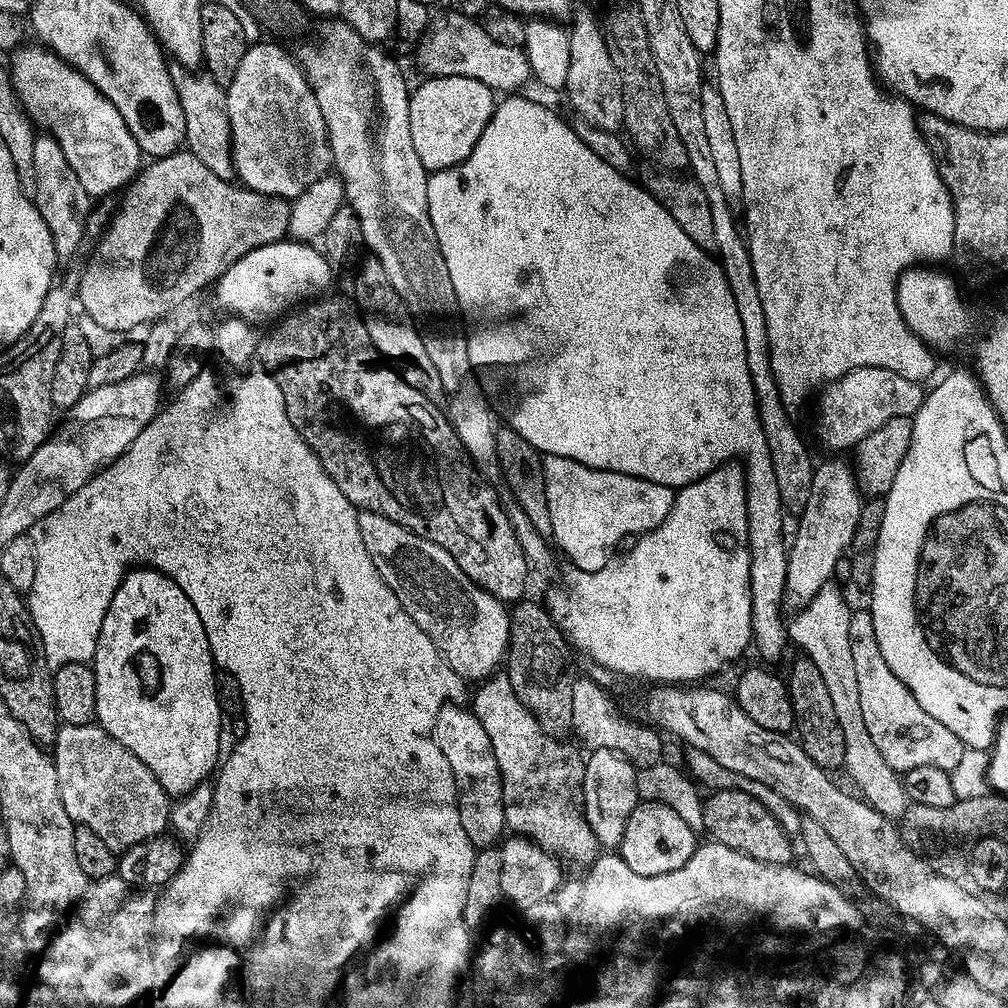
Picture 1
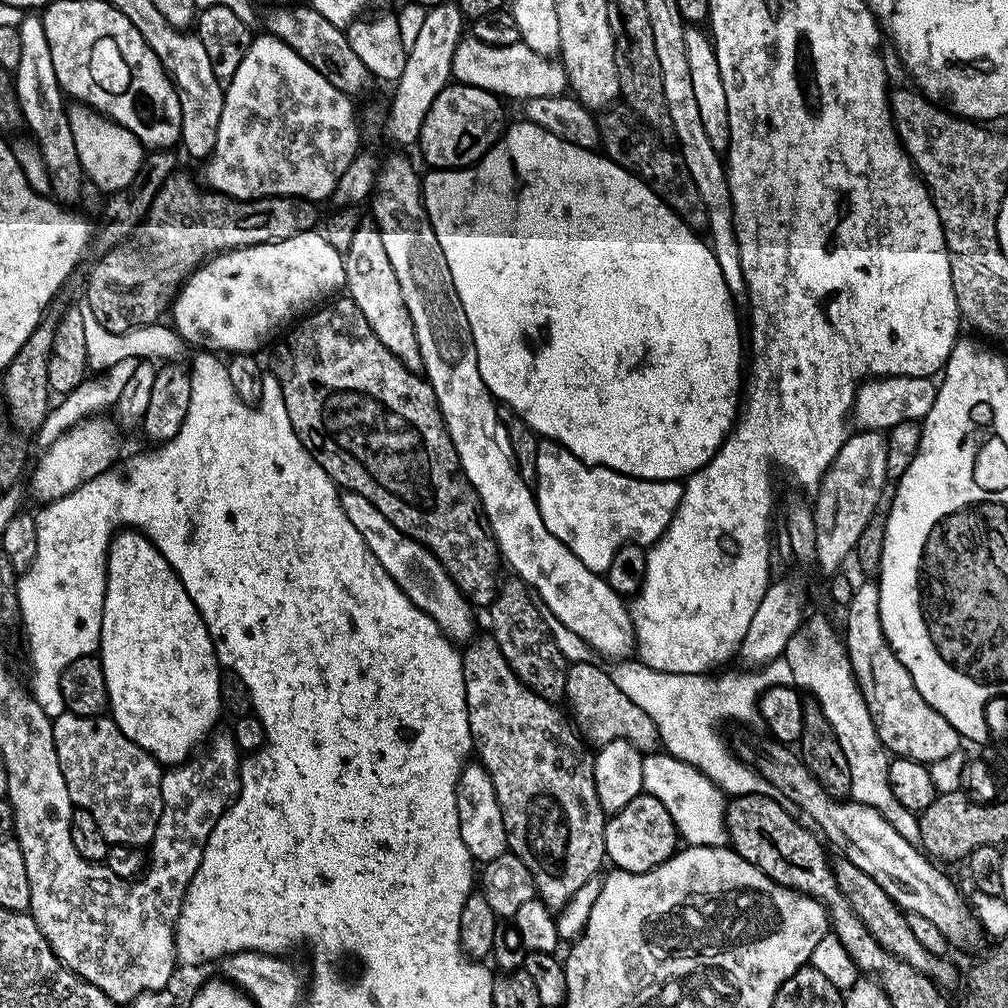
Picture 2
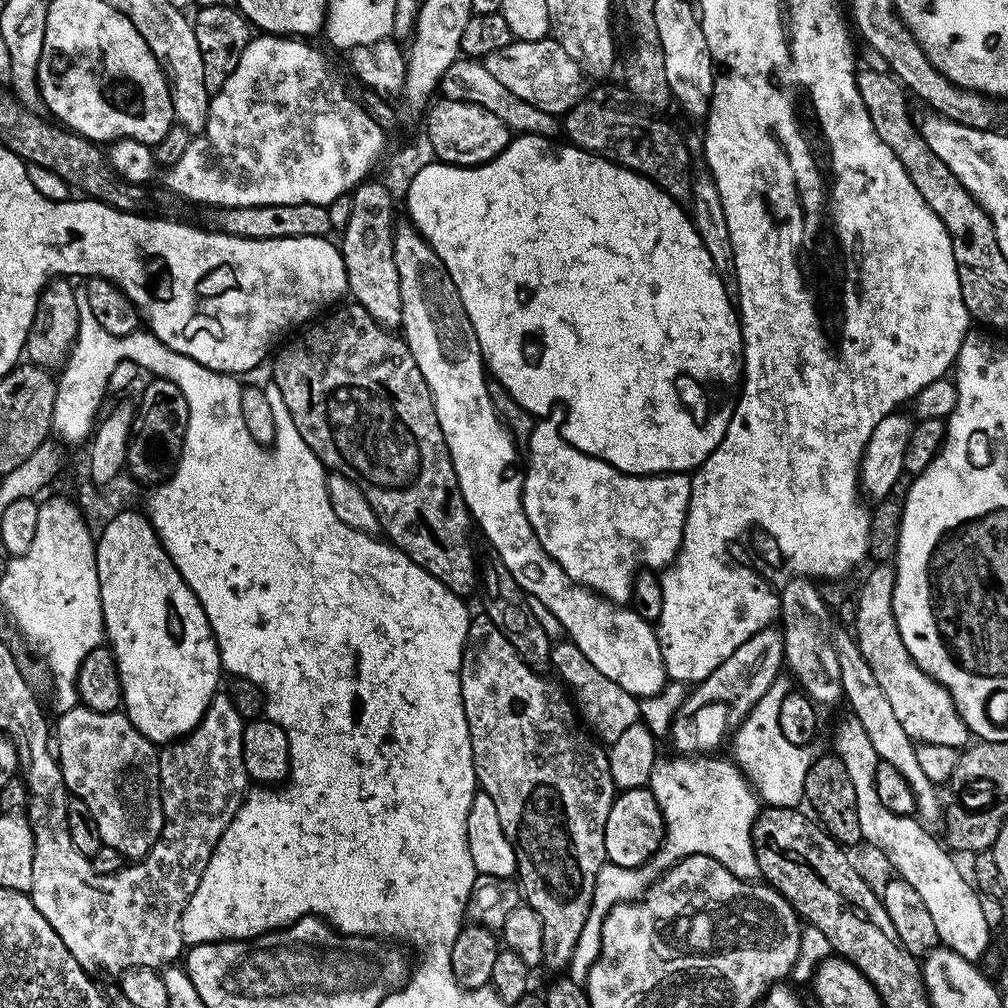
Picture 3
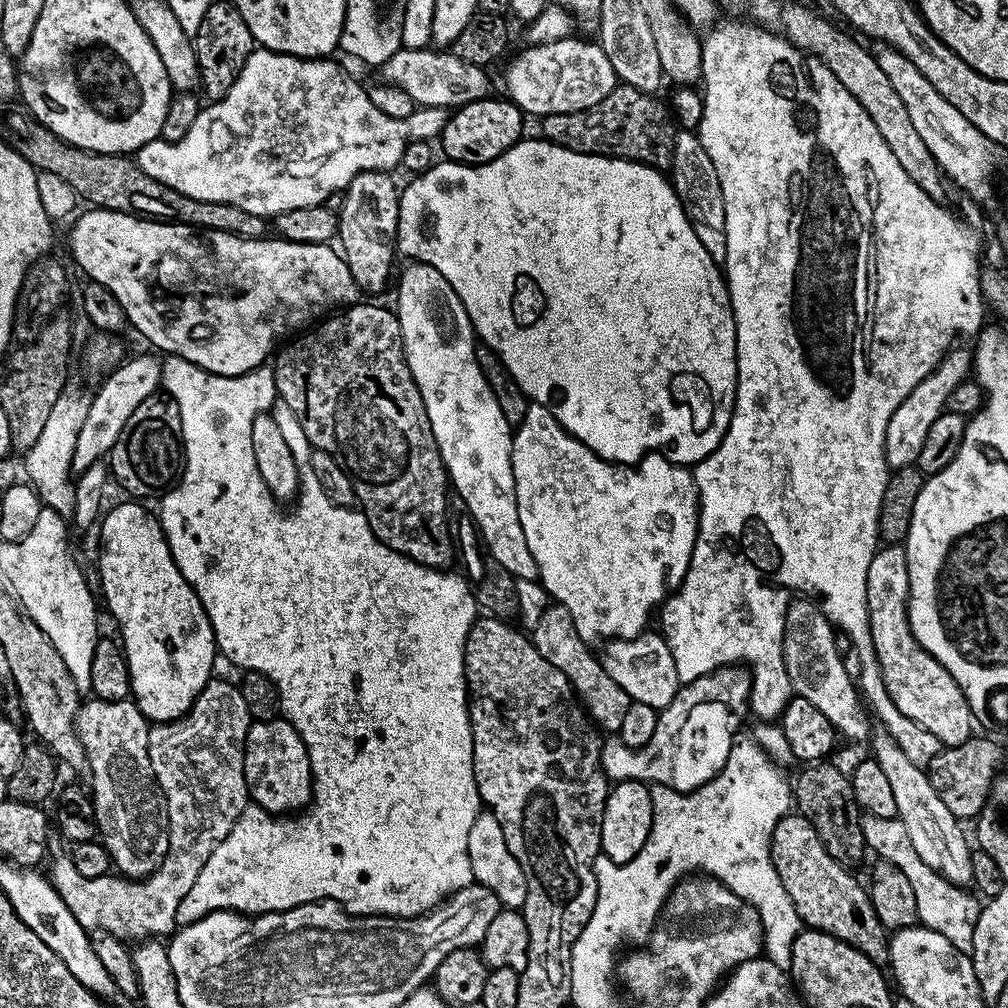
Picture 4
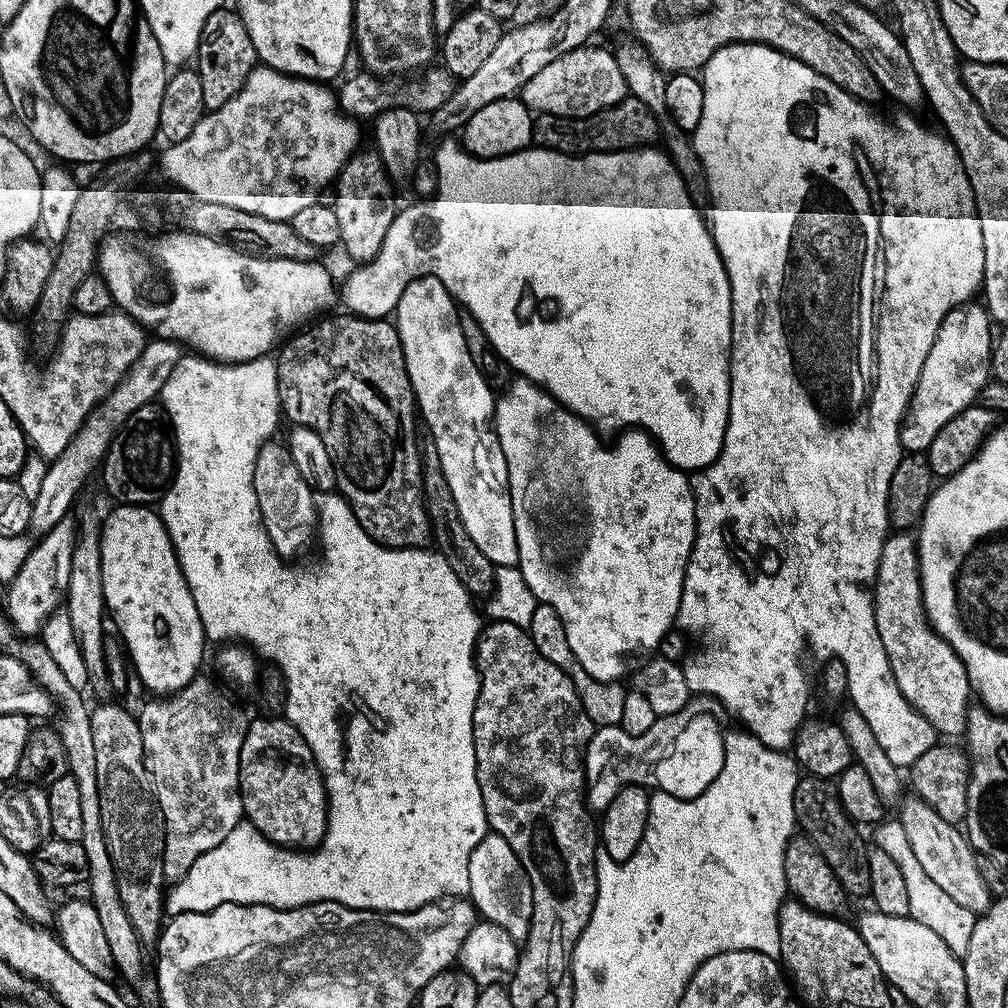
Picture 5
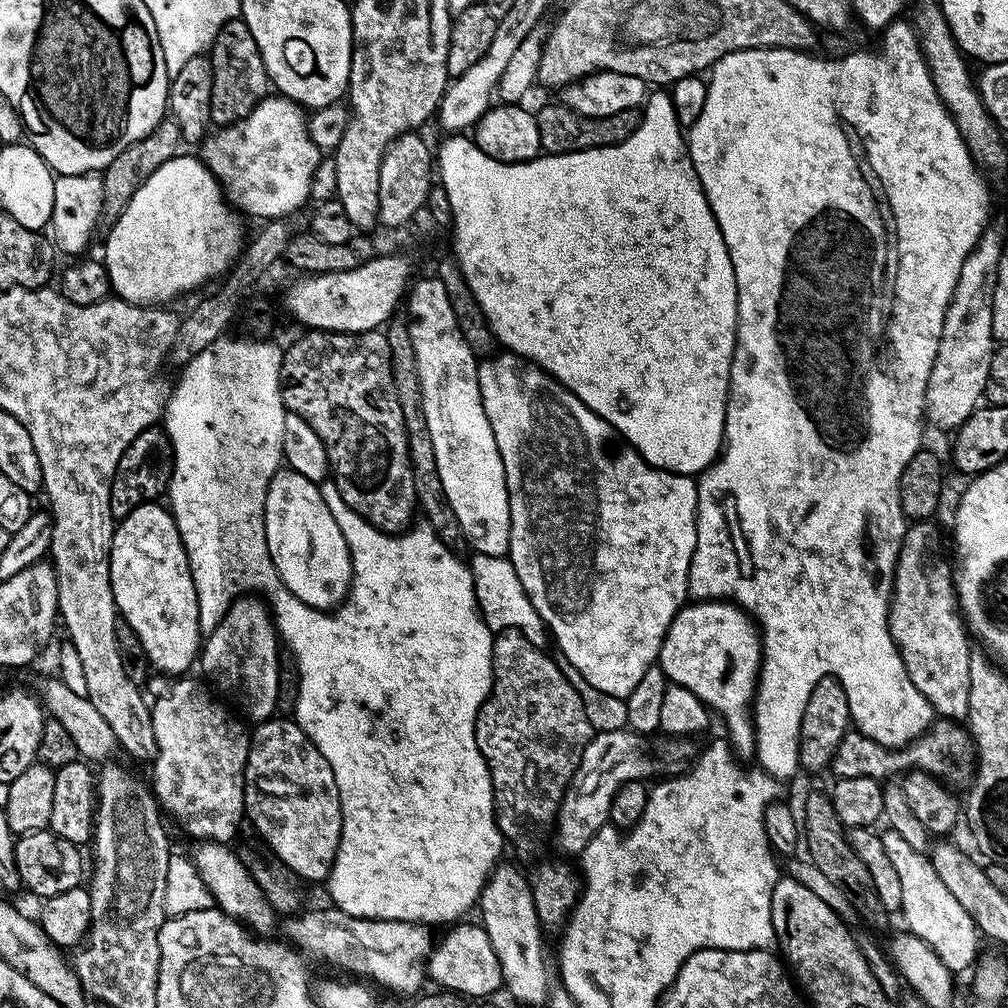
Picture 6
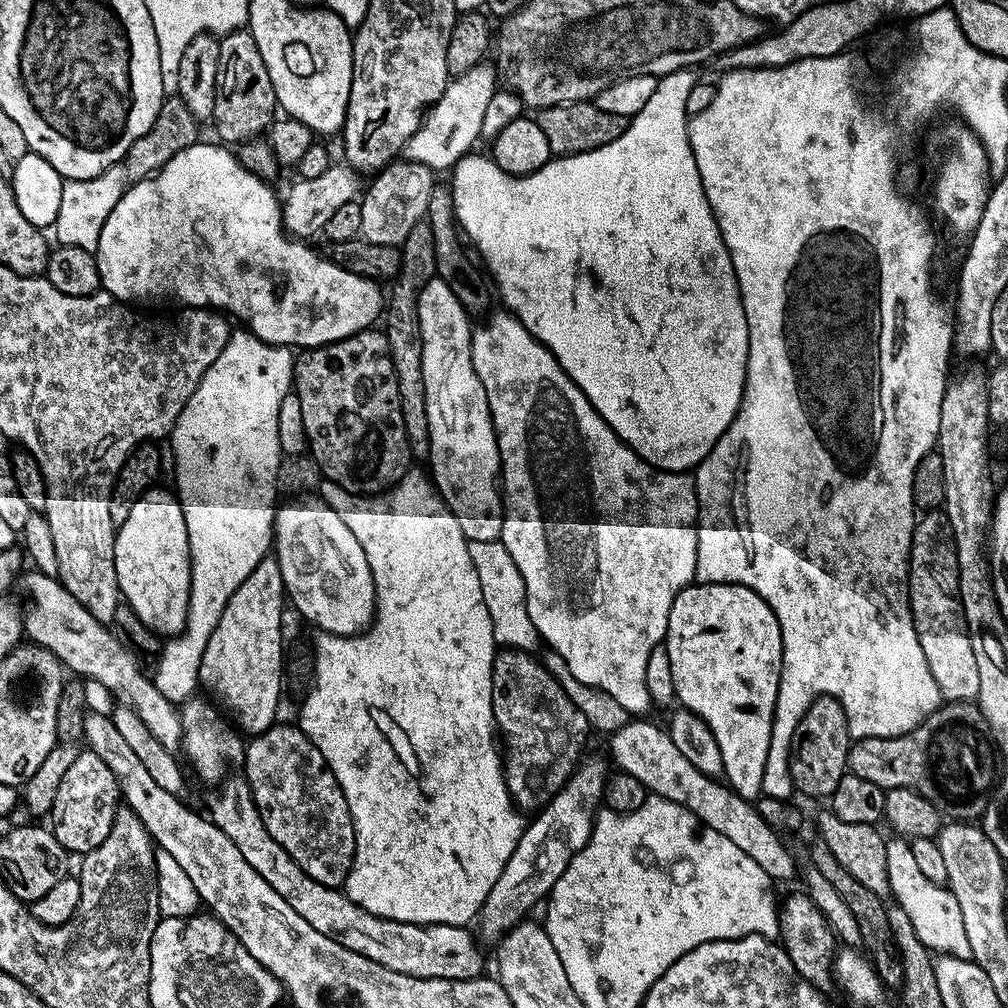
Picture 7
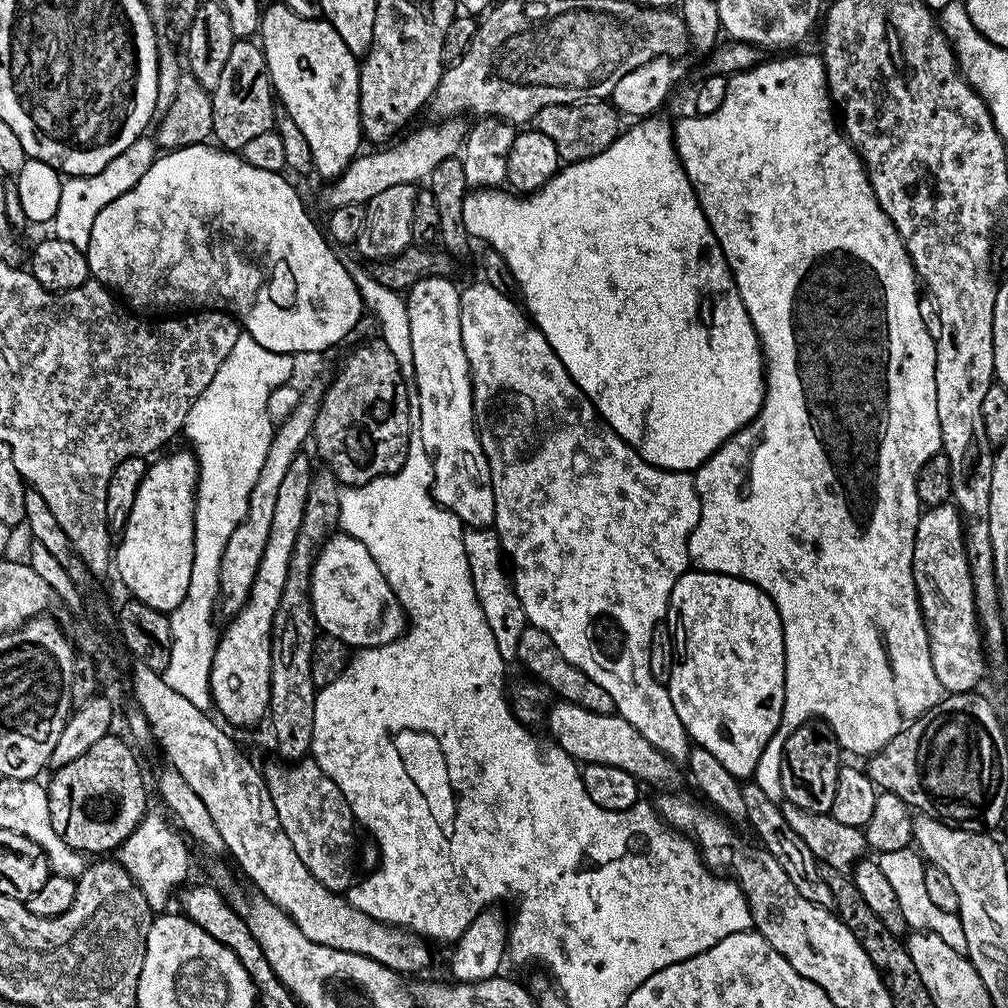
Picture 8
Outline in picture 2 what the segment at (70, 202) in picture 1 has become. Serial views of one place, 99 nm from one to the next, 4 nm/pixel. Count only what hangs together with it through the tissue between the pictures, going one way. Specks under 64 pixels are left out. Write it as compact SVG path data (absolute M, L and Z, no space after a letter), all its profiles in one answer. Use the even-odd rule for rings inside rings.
M24 14L19 24L22 40L22 58L14 70L16 97L20 103L23 123L28 124L31 139L35 141L49 175L51 195L57 201L76 200L86 185L86 177L78 150L74 146L74 136L70 130L66 97L60 91L60 83L54 74L54 62L50 58L50 42L46 42L46 28L39 15Z

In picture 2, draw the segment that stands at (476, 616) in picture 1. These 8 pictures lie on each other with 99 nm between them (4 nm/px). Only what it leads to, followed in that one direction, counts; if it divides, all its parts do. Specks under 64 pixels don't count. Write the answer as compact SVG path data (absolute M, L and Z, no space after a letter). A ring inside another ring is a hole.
M341 491L340 505L342 514L346 514L346 518L350 518L354 530L358 530L358 534L362 534L362 542L366 542L370 554L374 554L374 558L378 558L382 570L386 570L386 574L390 574L390 578L394 578L394 582L400 587L402 594L406 594L406 598L410 598L410 602L415 608L428 615L444 631L444 635L449 640L453 642L471 641L477 631L477 629L475 630L476 620L472 617L473 605L469 604L463 592L450 578L450 574L444 569L438 557L424 544L402 534L402 530L398 530L398 526L394 526L394 522L390 522L390 518L386 518L386 514L382 514L382 510L378 510L378 506L374 506L374 502L362 498L362 494Z

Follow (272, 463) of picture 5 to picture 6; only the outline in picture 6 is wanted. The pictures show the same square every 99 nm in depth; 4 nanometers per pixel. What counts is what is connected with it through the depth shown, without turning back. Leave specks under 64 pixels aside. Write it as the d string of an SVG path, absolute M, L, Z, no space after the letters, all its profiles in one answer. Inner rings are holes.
M280 467L270 478L266 490L264 529L272 565L294 598L311 608L325 610L331 610L343 601L348 595L349 584L353 583L354 561L317 481L302 478L302 474L290 467Z

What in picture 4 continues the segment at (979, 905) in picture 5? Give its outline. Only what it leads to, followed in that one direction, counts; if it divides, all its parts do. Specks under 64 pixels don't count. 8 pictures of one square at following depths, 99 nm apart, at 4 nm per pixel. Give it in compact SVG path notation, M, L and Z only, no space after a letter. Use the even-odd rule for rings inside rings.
M873 731L871 746L873 752L871 755L876 764L882 766L882 774L886 774L890 782L890 790L894 793L896 815L902 826L906 826L906 834L910 834L910 846L914 846L918 858L922 858L926 866L930 866L939 876L945 876L950 883L961 886L971 885L973 849L968 848L968 840L960 829L961 821L950 812L942 799L938 798L927 771L914 766L914 762L910 762L910 758L902 754L898 742L894 742L889 732Z

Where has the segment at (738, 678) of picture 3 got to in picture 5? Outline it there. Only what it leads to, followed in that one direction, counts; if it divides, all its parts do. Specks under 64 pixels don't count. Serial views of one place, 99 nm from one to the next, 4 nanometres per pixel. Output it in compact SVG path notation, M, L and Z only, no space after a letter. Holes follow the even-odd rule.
M697 695L689 699L678 714L657 716L650 730L644 734L628 734L621 726L600 726L592 733L592 741L584 755L584 782L586 785L586 803L593 813L603 813L610 806L612 798L631 784L639 784L641 788L669 792L683 800L692 800L699 792L705 792L718 778L724 765L724 732L720 724L712 716L725 715L726 709L711 696Z

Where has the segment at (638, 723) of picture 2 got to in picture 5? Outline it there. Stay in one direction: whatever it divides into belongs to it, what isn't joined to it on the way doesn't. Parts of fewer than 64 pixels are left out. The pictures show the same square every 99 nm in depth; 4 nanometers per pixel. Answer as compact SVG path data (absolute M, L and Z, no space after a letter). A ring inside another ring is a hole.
M537 603L533 620L530 622L526 631L538 646L540 653L546 658L550 658L550 662L554 662L554 666L558 666L568 675L570 682L574 682L574 686L578 690L578 698L582 702L586 714L592 719L593 725L619 725L620 719L622 718L622 710L625 709L625 701L629 689L620 682L607 684L598 678L590 678L590 674L586 674L586 670L582 670L582 662L578 662L578 658L574 658L574 654L570 650L570 642L566 640L564 623L562 622L562 618L558 618L554 606Z

